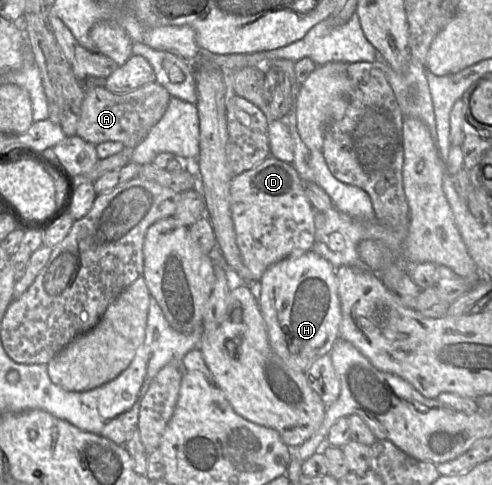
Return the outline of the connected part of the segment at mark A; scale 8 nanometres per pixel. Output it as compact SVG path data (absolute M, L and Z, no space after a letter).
M148 83L127 93L112 93L103 86L86 87L76 136L97 145L106 141L121 142L125 148L133 149L163 117L171 95L160 84Z

